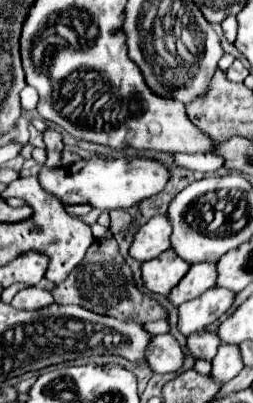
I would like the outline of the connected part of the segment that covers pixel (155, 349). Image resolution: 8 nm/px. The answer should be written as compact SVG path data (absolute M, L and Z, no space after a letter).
M155 335L147 345L145 361L155 373L171 373L183 365L183 351L173 335Z

